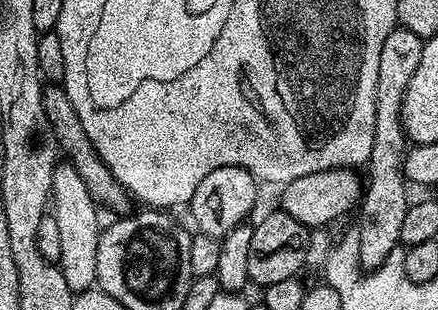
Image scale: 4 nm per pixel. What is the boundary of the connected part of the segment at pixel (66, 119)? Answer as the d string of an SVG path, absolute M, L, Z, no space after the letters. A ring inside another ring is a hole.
M45 85L42 86L43 113L47 113L47 125L51 125L51 133L55 137L60 154L72 165L79 177L87 184L88 192L94 200L105 206L117 210L117 213L126 212L131 204L131 197L127 190L114 177L105 162L99 157L95 145L83 133L83 125L79 121L79 113L75 113L75 105L71 105L71 97L67 97L64 86Z

